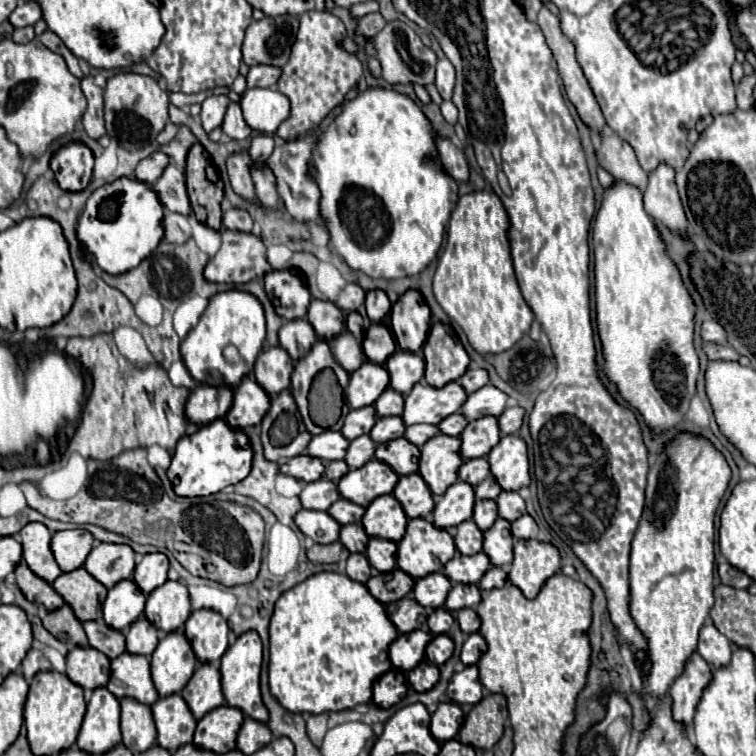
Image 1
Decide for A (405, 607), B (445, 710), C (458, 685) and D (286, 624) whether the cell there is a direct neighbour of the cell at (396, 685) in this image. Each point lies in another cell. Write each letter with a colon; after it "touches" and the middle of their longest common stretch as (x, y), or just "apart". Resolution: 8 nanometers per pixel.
A: apart
B: apart
C: apart
D: touches (376, 680)

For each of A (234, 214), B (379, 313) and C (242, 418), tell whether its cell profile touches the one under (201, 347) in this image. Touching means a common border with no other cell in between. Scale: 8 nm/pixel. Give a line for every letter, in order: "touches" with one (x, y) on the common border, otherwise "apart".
A: apart
B: apart
C: touches (241, 379)

